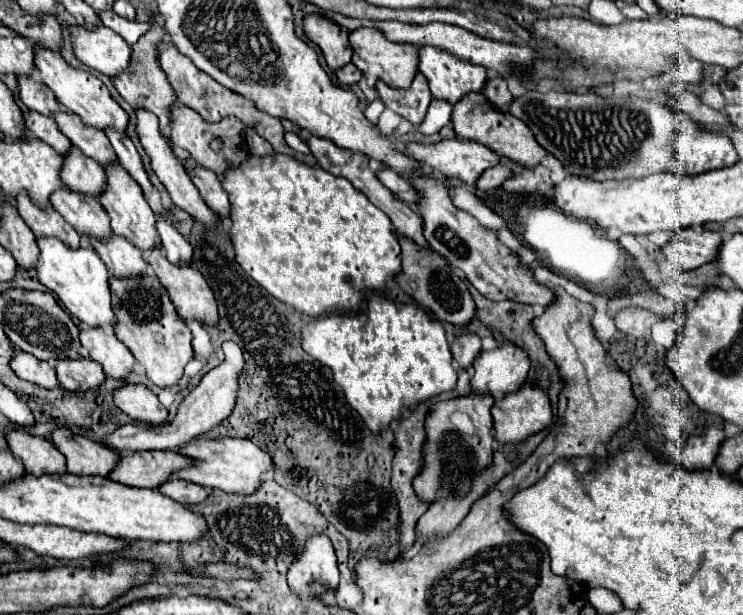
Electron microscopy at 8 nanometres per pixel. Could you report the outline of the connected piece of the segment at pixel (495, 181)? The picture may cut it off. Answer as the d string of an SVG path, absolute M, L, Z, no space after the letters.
M495 166L495 168L489 168L489 170L485 170L477 180L477 190L481 190L481 192L487 192L487 190L493 190L493 188L497 188L505 178L509 178L509 170L505 168L505 166Z

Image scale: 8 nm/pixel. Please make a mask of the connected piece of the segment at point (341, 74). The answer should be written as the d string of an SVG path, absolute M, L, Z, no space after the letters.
M347 64L347 66L343 66L343 68L339 68L339 70L335 70L335 74L337 74L337 80L343 84L343 86L351 86L351 84L357 84L359 80L361 80L361 70L357 70L357 66L353 66L353 64Z

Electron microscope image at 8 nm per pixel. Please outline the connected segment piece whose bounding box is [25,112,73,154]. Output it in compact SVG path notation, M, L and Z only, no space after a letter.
M29 112L27 118L25 118L25 126L27 126L27 132L31 136L41 138L43 142L47 142L59 154L71 152L71 148L73 148L71 142L61 134L61 130L57 130L57 124L53 122L53 118L45 118L43 114Z

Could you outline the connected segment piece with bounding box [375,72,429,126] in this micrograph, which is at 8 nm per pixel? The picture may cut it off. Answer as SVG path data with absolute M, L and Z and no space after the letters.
M417 72L409 88L389 88L385 82L377 82L375 90L387 108L401 114L415 126L423 122L429 108L429 86L425 76Z

